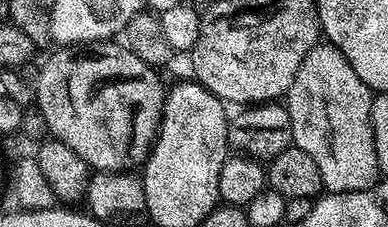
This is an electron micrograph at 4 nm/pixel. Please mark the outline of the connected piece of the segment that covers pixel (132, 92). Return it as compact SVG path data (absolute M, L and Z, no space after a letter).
M102 41L71 47L61 47L46 62L40 64L36 110L47 121L49 134L67 145L94 172L128 171L140 168L148 159L157 133L161 129L161 114L165 108L166 84L161 84L158 68L148 67L135 53L117 41Z

